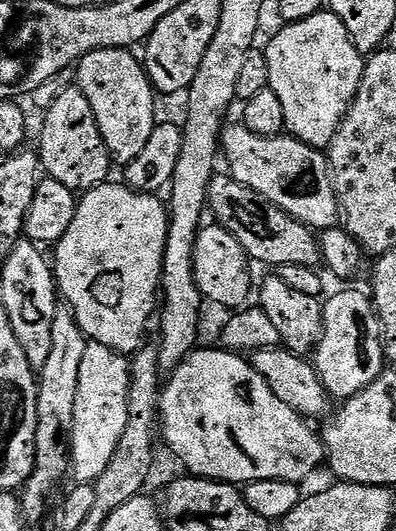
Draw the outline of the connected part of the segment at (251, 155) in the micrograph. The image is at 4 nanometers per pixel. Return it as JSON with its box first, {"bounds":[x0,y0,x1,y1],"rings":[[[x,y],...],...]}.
{"bounds":[220,124,342,232],"rings":[[[229,124],[222,129],[220,149],[224,165],[229,165],[230,178],[251,188],[310,230],[320,232],[338,225],[342,213],[329,175],[329,159],[318,147],[308,146],[285,132],[256,134],[243,124]]]}

